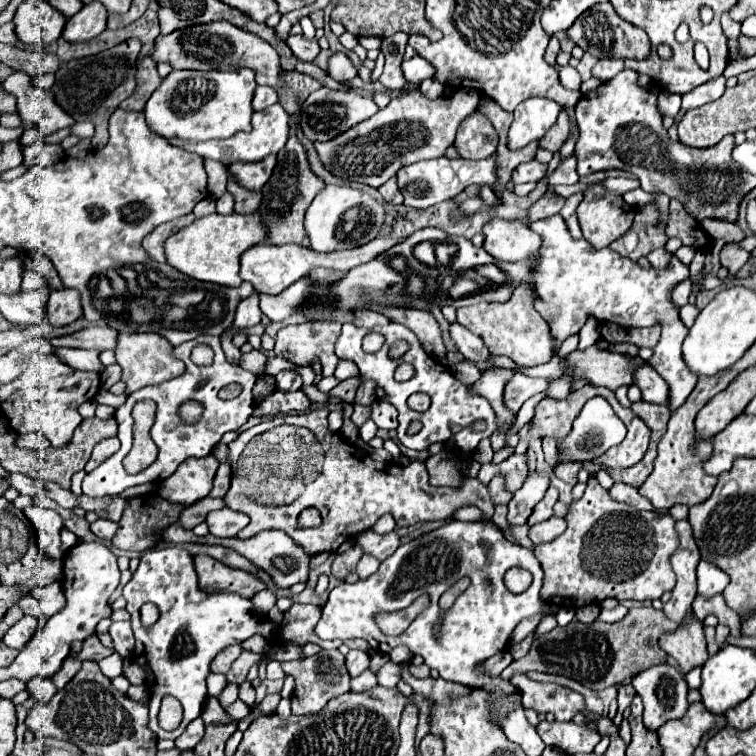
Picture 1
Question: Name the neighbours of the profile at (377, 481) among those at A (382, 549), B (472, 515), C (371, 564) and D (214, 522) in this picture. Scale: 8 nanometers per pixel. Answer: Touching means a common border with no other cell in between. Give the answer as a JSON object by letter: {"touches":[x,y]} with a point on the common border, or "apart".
{"A":{"touches":[361,532]},"B":{"touches":[471,505]},"C":"apart","D":{"touches":[243,513]}}

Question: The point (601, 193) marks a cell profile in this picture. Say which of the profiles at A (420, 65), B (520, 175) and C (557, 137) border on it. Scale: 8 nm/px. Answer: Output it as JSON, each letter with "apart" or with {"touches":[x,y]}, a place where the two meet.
{"A":"apart","B":"apart","C":"apart"}

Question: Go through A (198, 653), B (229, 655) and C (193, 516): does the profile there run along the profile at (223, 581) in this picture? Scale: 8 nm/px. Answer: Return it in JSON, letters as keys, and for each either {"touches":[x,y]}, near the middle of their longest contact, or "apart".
{"A":{"touches":[215,591]},"B":"apart","C":"apart"}

